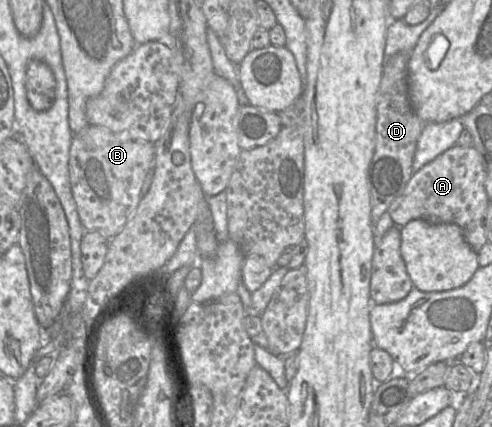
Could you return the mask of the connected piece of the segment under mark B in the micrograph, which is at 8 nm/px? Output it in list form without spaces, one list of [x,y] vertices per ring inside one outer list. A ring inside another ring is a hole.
[[[87,125],[74,134],[70,147],[69,175],[82,225],[113,238],[133,215],[140,202],[145,176],[155,159],[155,143],[119,135],[100,125]]]

